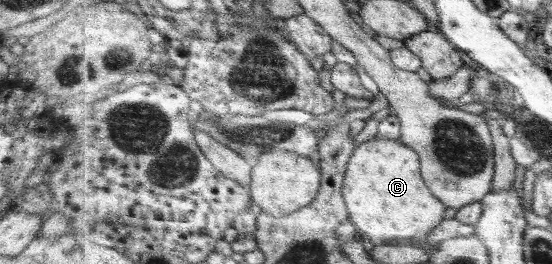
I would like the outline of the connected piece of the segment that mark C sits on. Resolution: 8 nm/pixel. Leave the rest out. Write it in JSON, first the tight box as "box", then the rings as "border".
{"box":[344,136,449,246],"border":[[[380,136],[355,149],[344,192],[351,220],[376,246],[401,238],[412,241],[427,238],[442,225],[449,207],[426,183],[418,150],[401,140]]]}

